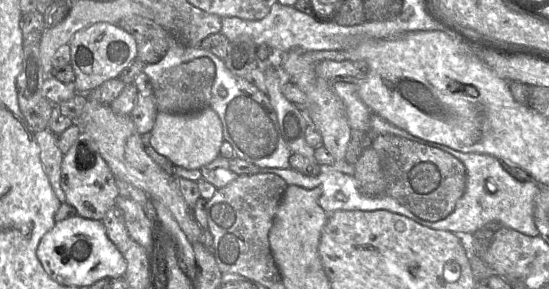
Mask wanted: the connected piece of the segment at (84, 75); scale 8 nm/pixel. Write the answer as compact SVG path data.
M98 22L77 31L69 41L70 65L75 73L76 94L88 94L105 81L118 78L121 72L137 58L135 38L119 25Z

